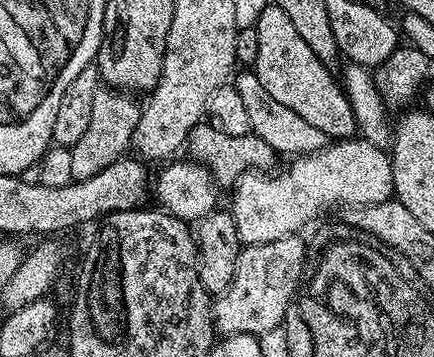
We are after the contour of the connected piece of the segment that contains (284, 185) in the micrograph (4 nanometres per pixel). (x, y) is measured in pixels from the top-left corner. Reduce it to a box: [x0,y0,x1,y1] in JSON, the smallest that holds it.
[229,139,397,245]

